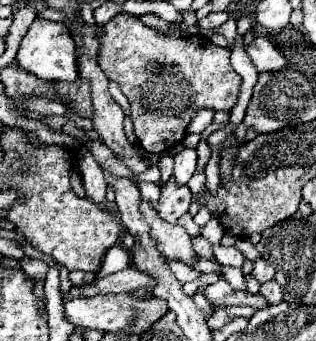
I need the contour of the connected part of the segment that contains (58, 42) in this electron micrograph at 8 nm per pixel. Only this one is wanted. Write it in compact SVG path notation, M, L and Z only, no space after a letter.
M36 18L32 26L28 28L26 36L20 42L16 62L22 70L38 76L40 80L52 80L52 82L64 82L72 80L78 74L76 68L76 58L74 58L74 40L68 32L68 28L62 22L52 22L52 20L42 20Z

